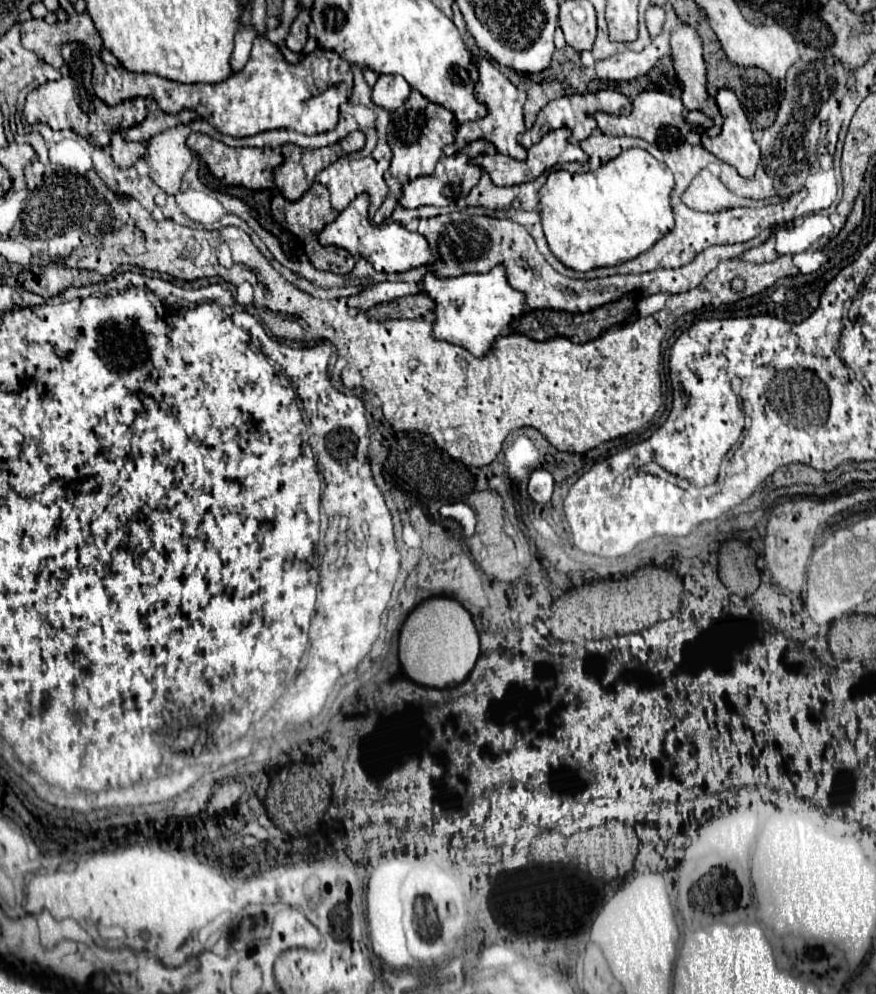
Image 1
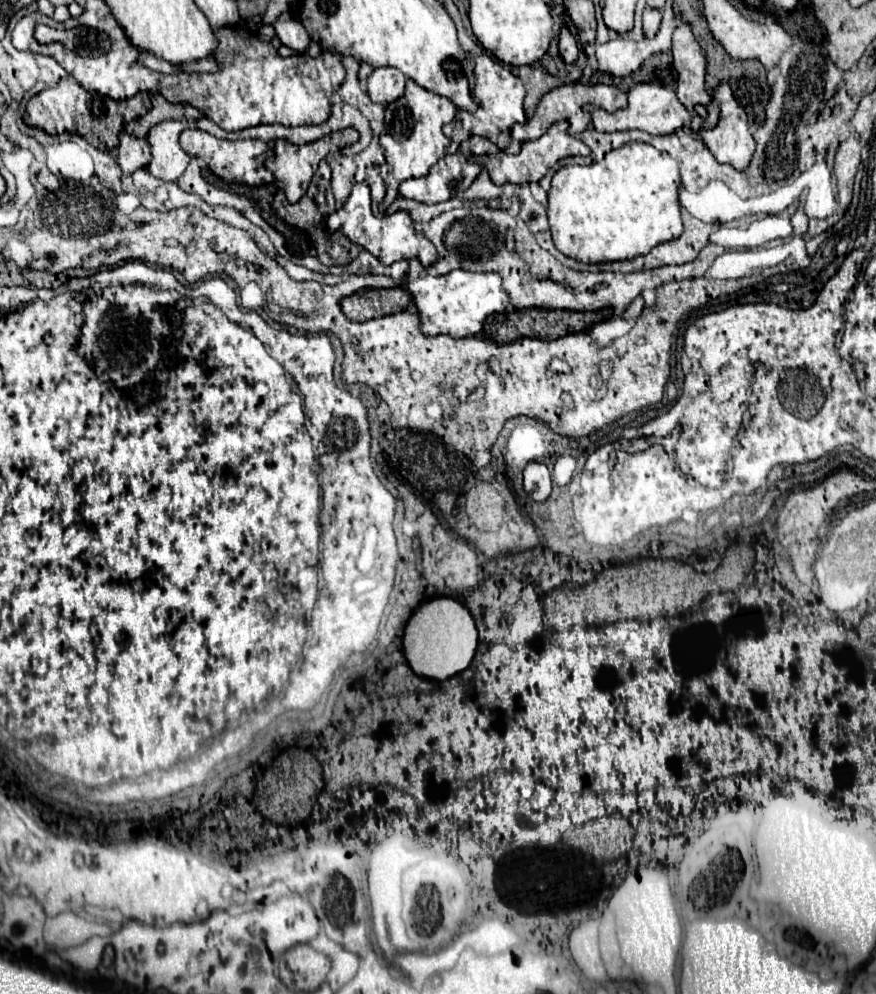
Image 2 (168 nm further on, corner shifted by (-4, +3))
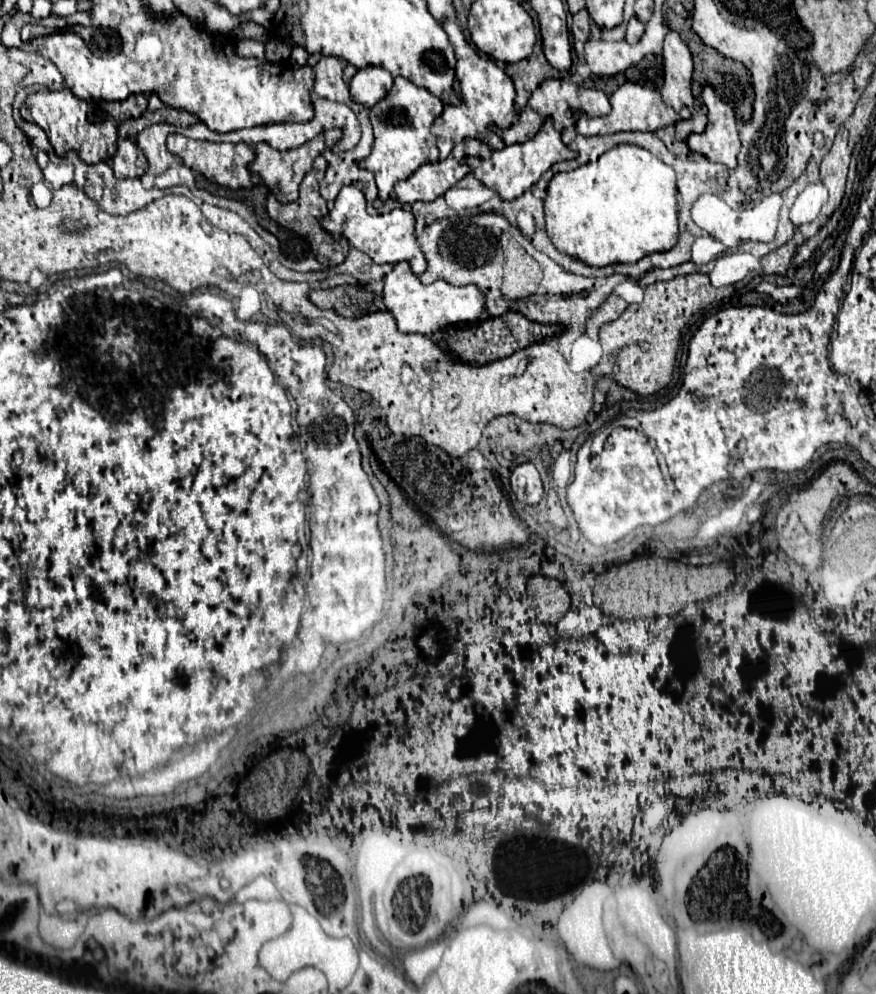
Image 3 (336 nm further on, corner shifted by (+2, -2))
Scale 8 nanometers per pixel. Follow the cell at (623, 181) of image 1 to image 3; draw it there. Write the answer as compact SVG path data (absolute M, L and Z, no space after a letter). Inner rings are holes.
M616 145L600 159L574 171L556 173L544 199L546 233L560 253L572 255L586 265L606 267L612 263L636 263L644 255L670 251L678 243L678 205L674 169L638 145Z

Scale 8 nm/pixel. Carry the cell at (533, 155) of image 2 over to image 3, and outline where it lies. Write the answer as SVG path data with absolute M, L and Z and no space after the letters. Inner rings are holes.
M546 119L544 125L540 127L540 131L530 141L508 145L500 151L494 151L492 157L486 161L478 159L478 157L470 157L468 165L472 167L472 173L476 175L478 181L482 181L486 187L496 191L500 195L500 199L512 201L512 199L520 197L526 189L530 189L542 177L542 173L546 173L554 163L560 163L566 159L576 159L576 153L570 151L562 143L560 133L554 129L552 121Z

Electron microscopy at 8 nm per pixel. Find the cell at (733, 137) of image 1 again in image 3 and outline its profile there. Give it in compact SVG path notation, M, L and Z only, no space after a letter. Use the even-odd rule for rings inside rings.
M704 87L702 101L708 107L708 125L702 135L688 137L688 147L692 153L702 153L710 161L734 169L736 155L742 147L736 131L734 111L716 97L712 87Z

